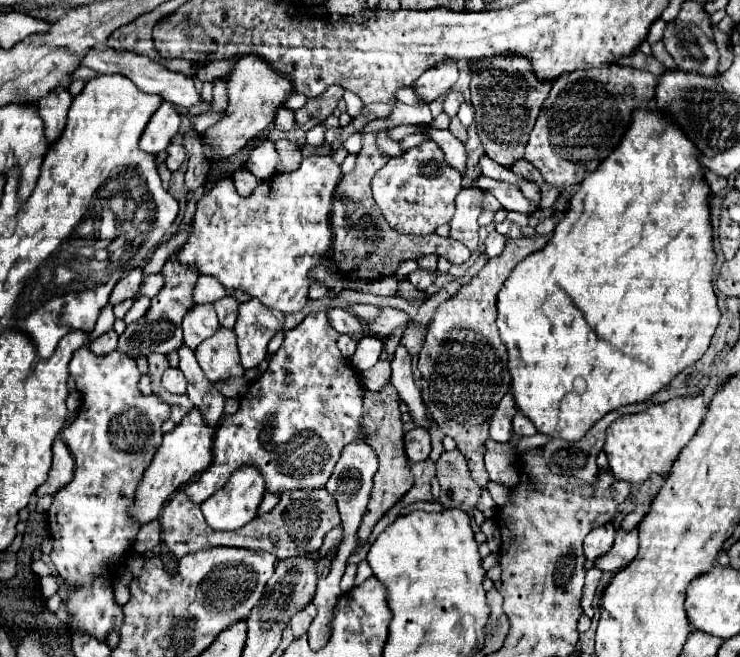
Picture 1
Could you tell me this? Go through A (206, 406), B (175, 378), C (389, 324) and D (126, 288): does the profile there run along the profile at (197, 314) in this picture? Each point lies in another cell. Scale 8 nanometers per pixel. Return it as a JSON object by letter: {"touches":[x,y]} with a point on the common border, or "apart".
{"A":{"touches":[188,347]},"B":"apart","C":"apart","D":"apart"}

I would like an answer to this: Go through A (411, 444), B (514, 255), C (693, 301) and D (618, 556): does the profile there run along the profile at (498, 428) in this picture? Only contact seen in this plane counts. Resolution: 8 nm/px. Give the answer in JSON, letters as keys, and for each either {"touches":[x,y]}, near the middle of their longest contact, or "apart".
{"A":"apart","B":{"touches":[493,414]},"C":{"touches":[513,400]},"D":"apart"}

